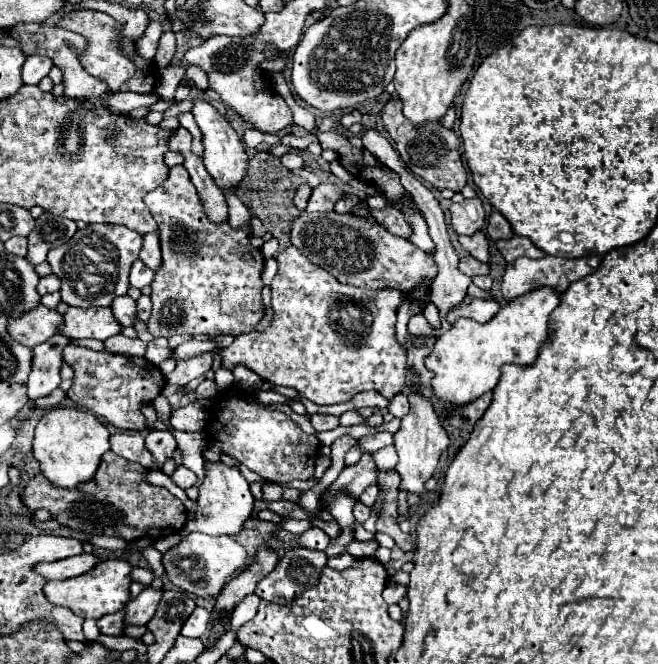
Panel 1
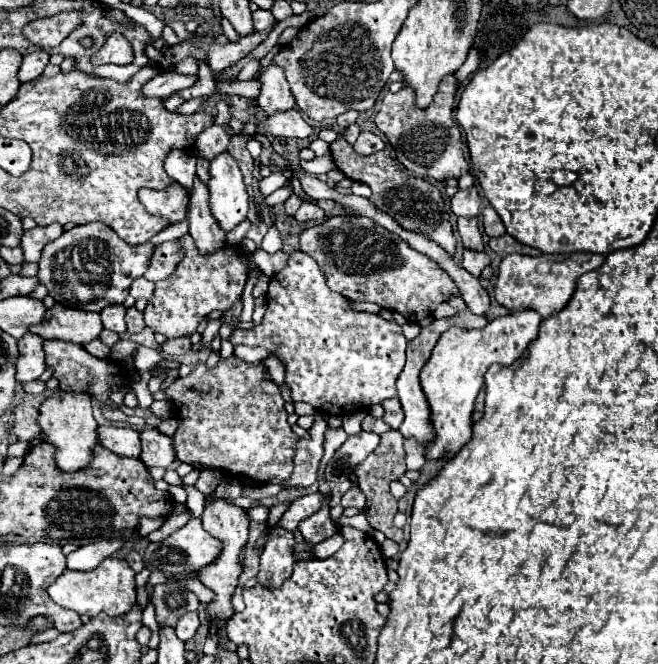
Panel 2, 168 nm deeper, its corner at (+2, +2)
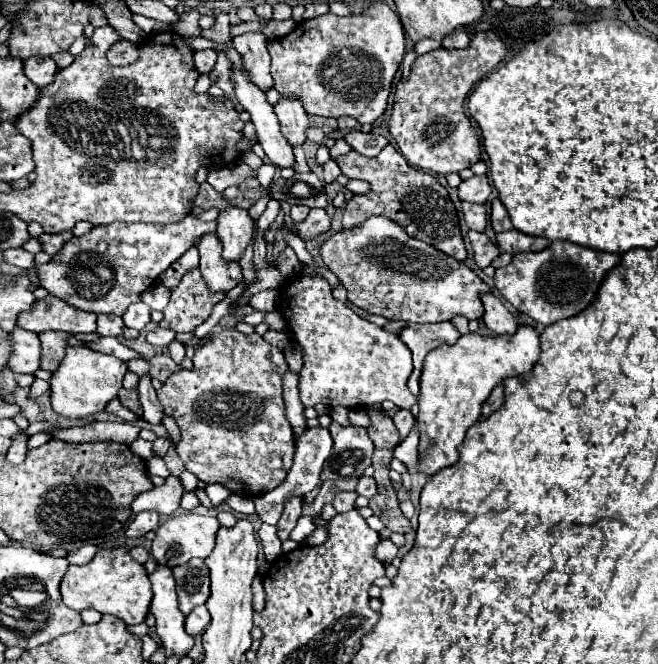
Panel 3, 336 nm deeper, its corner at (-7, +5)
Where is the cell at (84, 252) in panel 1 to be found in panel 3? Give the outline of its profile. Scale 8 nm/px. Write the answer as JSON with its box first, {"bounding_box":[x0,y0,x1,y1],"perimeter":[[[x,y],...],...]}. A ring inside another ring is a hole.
{"bounding_box":[37,215,217,315],"perimeter":[[[187,215],[187,219],[171,227],[155,227],[145,223],[109,223],[97,225],[81,237],[73,237],[63,249],[51,257],[47,265],[37,267],[41,285],[55,297],[77,309],[91,313],[123,315],[125,309],[139,301],[141,291],[155,285],[159,275],[177,261],[207,231],[216,231],[217,220],[205,223]]]}

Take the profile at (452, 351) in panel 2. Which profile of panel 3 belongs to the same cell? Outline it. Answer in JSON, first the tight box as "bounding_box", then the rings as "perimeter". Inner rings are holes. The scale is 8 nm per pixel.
{"bounding_box":[417,325,541,475],"perimeter":[[[519,325],[513,335],[479,335],[467,333],[453,345],[441,345],[431,351],[423,363],[421,397],[417,425],[421,433],[419,471],[433,475],[447,465],[457,463],[459,447],[465,441],[467,429],[479,419],[481,405],[487,395],[505,377],[515,377],[531,371],[541,353],[539,331],[531,325]]]}

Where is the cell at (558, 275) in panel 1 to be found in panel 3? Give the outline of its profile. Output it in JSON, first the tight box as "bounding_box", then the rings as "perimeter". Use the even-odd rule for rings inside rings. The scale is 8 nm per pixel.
{"bounding_box":[495,241,619,325],"perimeter":[[[555,241],[539,253],[515,253],[509,265],[497,269],[495,287],[517,311],[529,315],[539,325],[551,325],[559,319],[567,319],[567,317],[581,313],[595,299],[595,293],[597,293],[605,273],[611,271],[611,267],[615,267],[617,263],[619,263],[619,255],[615,255],[615,253],[603,253],[603,251],[581,247],[575,243]]]}

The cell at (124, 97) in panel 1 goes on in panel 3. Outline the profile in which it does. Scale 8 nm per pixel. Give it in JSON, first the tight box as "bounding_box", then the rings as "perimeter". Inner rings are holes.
{"bounding_box":[207,55,235,101],"perimeter":[[[219,55],[219,59],[217,59],[215,67],[213,67],[207,75],[209,75],[209,79],[211,79],[211,85],[221,87],[221,89],[225,91],[225,95],[227,95],[231,101],[235,101],[233,85],[231,85],[231,81],[229,81],[229,69],[231,69],[229,59],[227,59],[225,55]]]}

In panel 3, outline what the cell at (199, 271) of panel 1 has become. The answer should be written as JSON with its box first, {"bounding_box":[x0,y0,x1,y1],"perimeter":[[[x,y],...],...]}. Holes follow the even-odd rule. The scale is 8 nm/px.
{"bounding_box":[161,269,227,333],"perimeter":[[[191,269],[183,275],[177,289],[171,293],[171,301],[163,311],[161,327],[173,329],[175,333],[189,333],[195,331],[213,311],[213,307],[223,301],[227,293],[211,291],[203,281],[203,275],[197,269]]]}

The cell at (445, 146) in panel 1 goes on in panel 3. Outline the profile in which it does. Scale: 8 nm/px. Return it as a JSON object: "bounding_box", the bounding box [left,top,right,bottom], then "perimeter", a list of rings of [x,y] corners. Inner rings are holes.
{"bounding_box":[389,31,505,173],"perimeter":[[[479,31],[465,49],[439,47],[419,55],[411,65],[411,77],[397,83],[389,131],[401,155],[417,169],[433,173],[459,173],[481,157],[479,135],[465,115],[463,103],[471,89],[505,57],[505,45],[493,31]]]}

